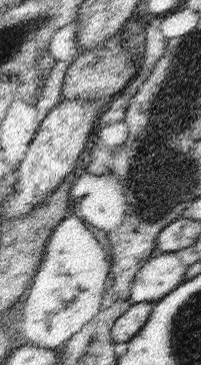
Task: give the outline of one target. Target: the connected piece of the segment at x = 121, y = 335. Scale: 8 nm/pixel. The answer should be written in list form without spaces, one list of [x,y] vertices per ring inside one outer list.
[[[154,302],[128,303],[125,312],[112,327],[111,335],[115,343],[128,342],[143,327],[151,315]]]

